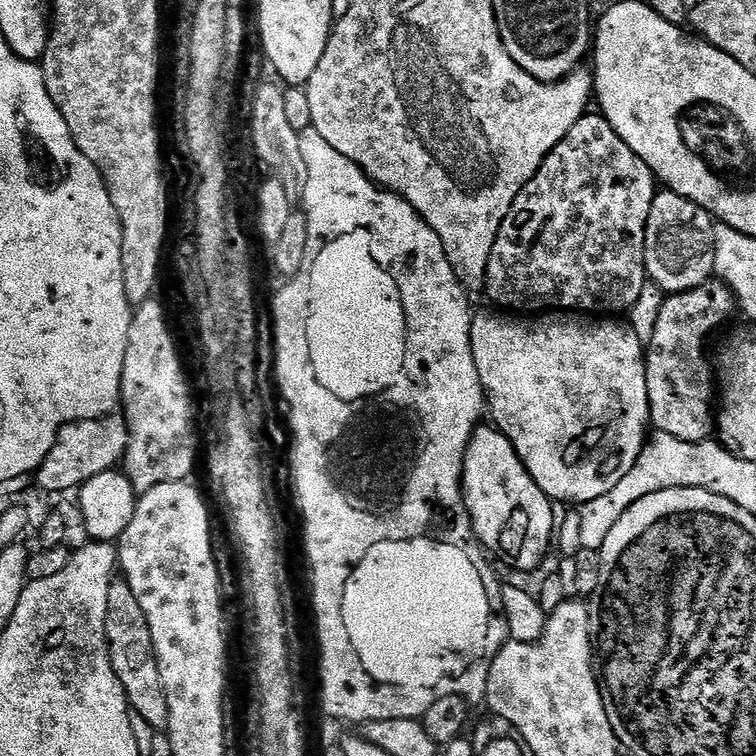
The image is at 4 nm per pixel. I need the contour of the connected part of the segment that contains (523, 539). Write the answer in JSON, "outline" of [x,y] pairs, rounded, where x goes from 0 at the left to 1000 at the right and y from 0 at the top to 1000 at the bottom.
{"outline":[[[631,563],[624,570],[619,594],[614,602],[614,663],[622,680],[622,690],[631,714],[647,731],[657,730],[667,746],[688,757],[704,757],[720,741],[725,724],[731,724],[733,705],[738,698],[738,683],[730,679],[731,663],[712,644],[696,616],[685,606],[680,590],[655,563]]]}

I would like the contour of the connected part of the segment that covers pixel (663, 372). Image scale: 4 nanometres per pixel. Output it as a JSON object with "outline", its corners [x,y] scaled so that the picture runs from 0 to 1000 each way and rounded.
{"outline":[[[951,369],[911,386],[892,386],[877,393],[868,410],[868,425],[861,444],[854,450],[854,511],[857,512],[857,549],[866,570],[880,571],[902,585],[929,587],[944,571],[944,487],[939,480],[939,466],[931,459],[942,439],[947,439],[975,411],[976,403],[968,382]]]}

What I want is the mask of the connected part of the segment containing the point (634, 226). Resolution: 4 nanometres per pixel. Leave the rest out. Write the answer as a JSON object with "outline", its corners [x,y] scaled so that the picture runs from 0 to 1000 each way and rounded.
{"outline":[[[774,151],[770,157],[755,169],[728,198],[728,204],[717,214],[712,230],[694,246],[680,262],[680,272],[675,272],[675,283],[664,294],[659,304],[659,315],[653,320],[653,331],[648,331],[646,356],[640,369],[640,381],[646,392],[652,397],[655,406],[661,410],[671,410],[677,415],[718,415],[726,410],[750,410],[769,415],[831,415],[835,414],[839,399],[844,399],[844,389],[849,389],[853,376],[858,374],[857,360],[852,356],[852,300],[860,288],[860,272],[865,267],[870,253],[870,239],[866,230],[817,183],[815,173],[807,167],[807,161],[799,157],[798,152]]]}

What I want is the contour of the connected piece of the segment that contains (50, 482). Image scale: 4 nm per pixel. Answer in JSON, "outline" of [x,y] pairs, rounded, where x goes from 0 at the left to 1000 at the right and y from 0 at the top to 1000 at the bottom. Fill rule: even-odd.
{"outline":[[[163,549],[139,550],[136,556],[106,556],[79,569],[74,589],[45,626],[53,651],[104,647],[120,630],[149,623],[163,610],[169,589],[169,562]]]}

